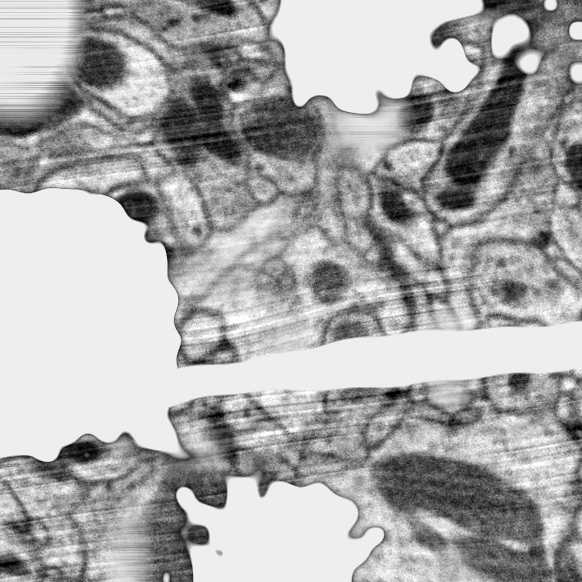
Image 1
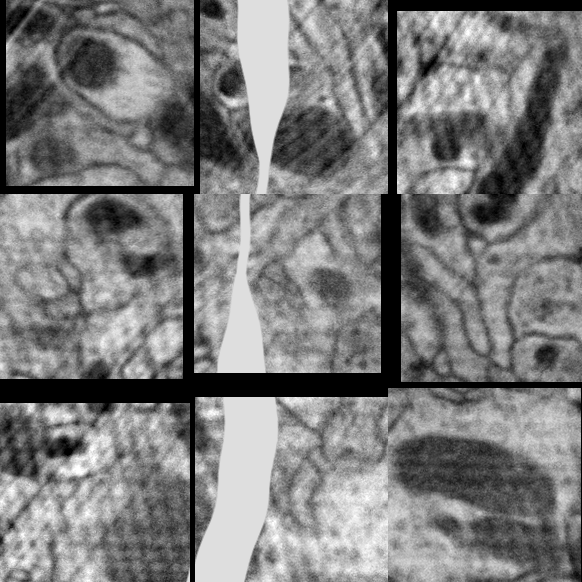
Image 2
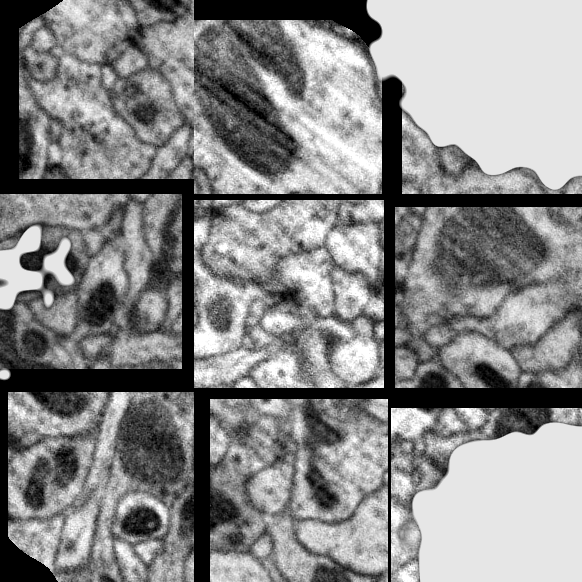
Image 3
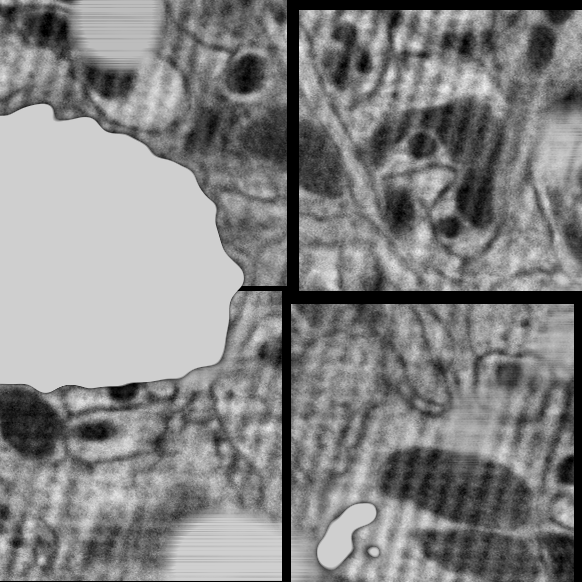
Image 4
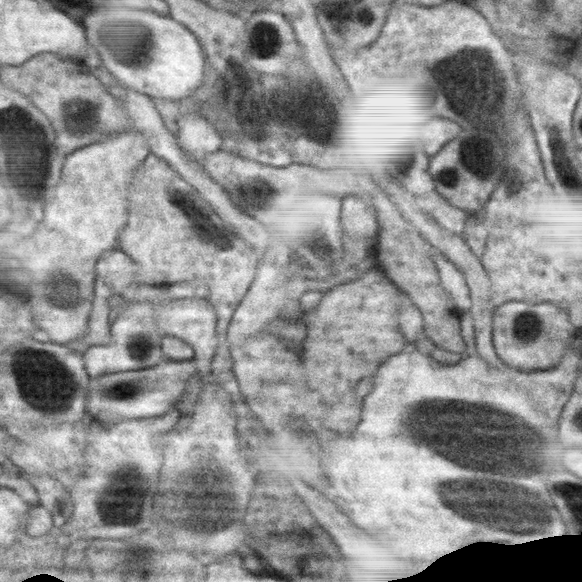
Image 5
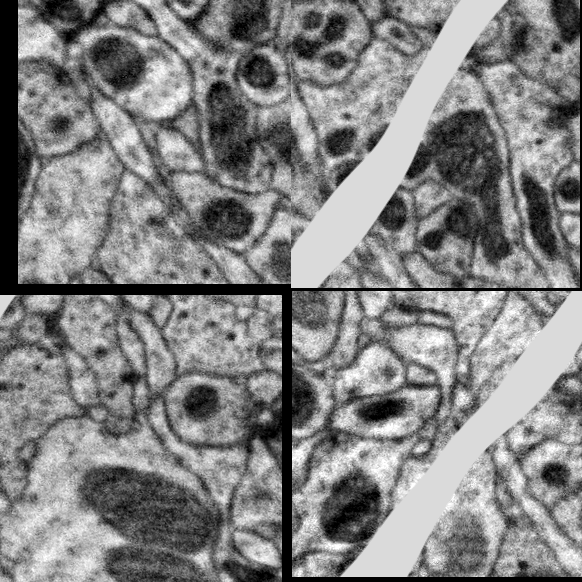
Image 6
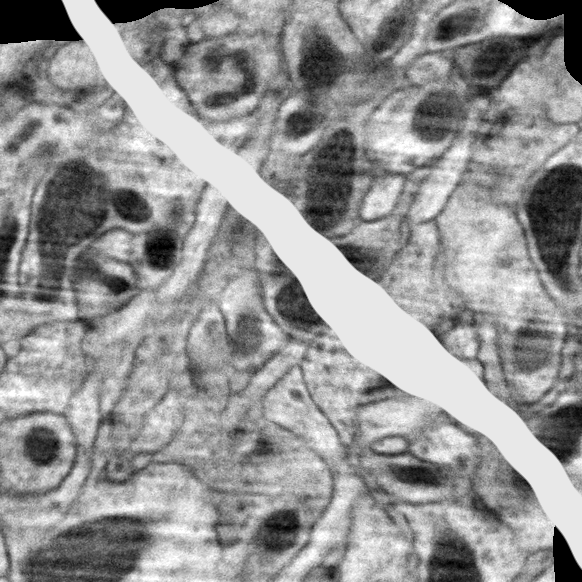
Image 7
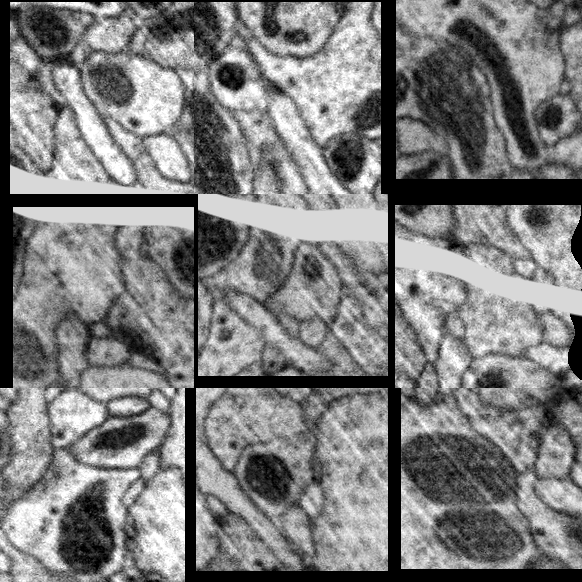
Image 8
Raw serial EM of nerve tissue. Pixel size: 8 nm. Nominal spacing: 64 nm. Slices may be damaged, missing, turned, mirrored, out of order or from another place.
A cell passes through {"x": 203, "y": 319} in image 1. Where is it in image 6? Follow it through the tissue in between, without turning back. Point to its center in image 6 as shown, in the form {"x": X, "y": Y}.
{"x": 435, "y": 349}

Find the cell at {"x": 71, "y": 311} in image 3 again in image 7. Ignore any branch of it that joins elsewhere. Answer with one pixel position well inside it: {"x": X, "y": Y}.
{"x": 116, "y": 244}

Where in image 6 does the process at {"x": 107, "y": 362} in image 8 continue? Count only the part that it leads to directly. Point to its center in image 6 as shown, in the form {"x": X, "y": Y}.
{"x": 375, "y": 295}

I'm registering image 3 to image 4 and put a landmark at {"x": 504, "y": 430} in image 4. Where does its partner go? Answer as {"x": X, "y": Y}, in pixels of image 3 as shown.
{"x": 187, "y": 76}

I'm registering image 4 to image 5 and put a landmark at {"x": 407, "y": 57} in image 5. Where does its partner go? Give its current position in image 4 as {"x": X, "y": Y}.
{"x": 406, "y": 105}

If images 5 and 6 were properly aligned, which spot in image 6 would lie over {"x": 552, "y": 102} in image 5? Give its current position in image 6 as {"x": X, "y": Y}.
{"x": 536, "y": 168}

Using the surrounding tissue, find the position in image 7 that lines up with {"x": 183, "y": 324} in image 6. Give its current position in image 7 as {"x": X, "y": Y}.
{"x": 69, "y": 360}

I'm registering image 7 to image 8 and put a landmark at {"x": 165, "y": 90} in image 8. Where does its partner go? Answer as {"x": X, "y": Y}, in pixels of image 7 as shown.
{"x": 378, "y": 131}

